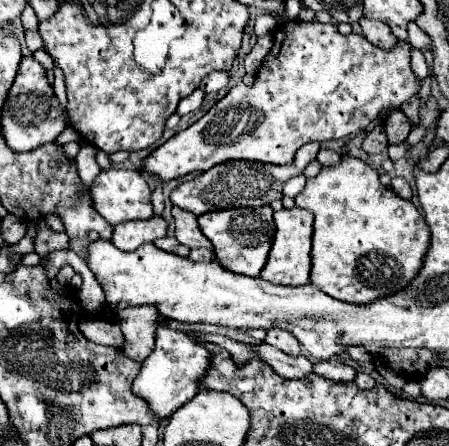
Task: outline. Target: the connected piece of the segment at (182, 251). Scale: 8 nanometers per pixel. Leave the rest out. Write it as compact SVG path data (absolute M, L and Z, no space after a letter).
M164 236L160 240L154 240L154 244L162 250L166 250L166 252L172 252L172 254L178 254L178 256L188 256L188 252L190 252L188 246L180 244L176 238L168 238L168 236Z

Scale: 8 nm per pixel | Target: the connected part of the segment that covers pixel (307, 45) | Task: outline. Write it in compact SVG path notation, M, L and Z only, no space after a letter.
M290 22L292 30L276 32L276 54L268 54L260 66L254 86L234 86L220 102L216 102L198 122L186 130L174 134L168 142L158 146L150 156L142 160L148 174L160 180L174 180L190 172L206 172L216 164L228 160L254 160L268 164L290 164L300 146L308 142L336 140L360 132L378 118L382 108L400 108L414 92L420 90L420 82L410 70L410 48L406 42L398 42L394 50L382 50L370 44L364 36L338 34L336 26L320 22Z

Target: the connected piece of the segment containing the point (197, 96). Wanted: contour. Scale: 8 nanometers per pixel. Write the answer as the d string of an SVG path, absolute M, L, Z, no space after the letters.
M196 88L192 94L188 94L180 104L178 104L178 114L180 116L184 116L184 114L190 114L190 112L194 112L194 110L198 110L200 108L200 104L202 104L202 100L204 100L204 90L200 90L200 88Z

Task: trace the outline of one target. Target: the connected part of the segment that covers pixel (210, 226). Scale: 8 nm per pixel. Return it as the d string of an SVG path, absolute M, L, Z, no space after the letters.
M232 208L232 210L216 210L206 212L198 218L200 230L214 244L216 260L230 272L244 274L256 278L260 268L264 268L272 240L274 240L274 220L272 208Z

